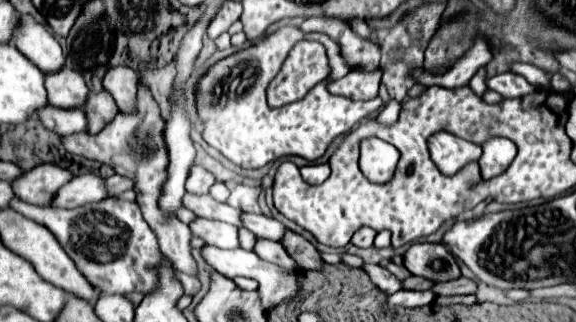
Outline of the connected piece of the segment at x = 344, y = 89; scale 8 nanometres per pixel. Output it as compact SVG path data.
M381 69L372 72L351 70L347 76L329 82L327 90L351 100L369 100L377 96L382 75Z

